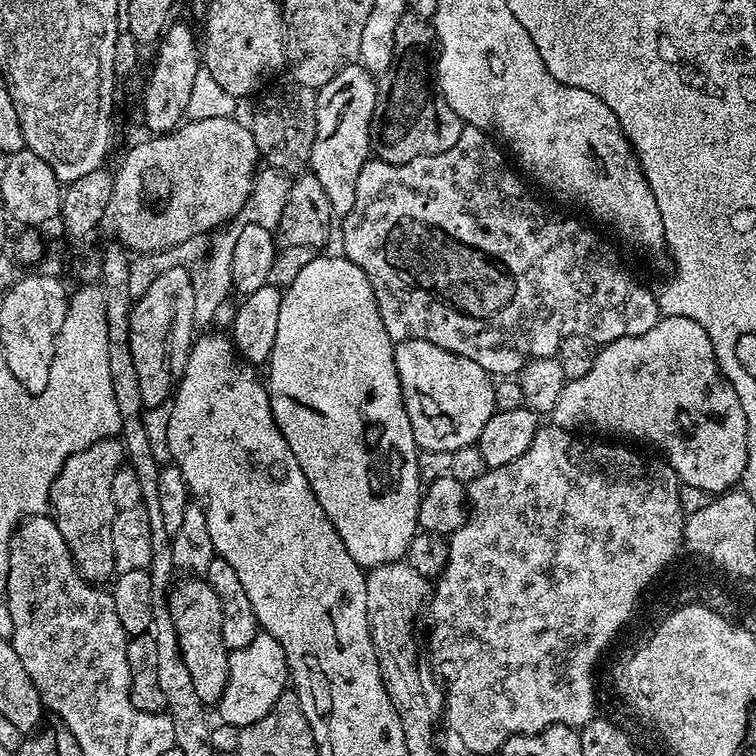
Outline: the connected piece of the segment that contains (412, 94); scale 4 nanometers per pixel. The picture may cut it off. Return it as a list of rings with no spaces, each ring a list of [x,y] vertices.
[[[404,12],[402,18],[398,18],[398,27],[394,29],[394,54],[390,69],[392,89],[388,92],[388,100],[377,99],[372,115],[370,152],[375,159],[386,163],[406,163],[420,155],[436,155],[440,151],[449,150],[458,141],[465,123],[440,92],[440,82],[436,75],[437,59],[438,41],[433,21],[427,16]]]

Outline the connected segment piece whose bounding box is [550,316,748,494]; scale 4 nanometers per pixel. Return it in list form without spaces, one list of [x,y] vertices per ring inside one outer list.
[[[661,316],[657,324],[650,326],[650,330],[646,330],[646,334],[618,338],[614,342],[603,345],[597,351],[596,361],[594,366],[590,366],[589,372],[582,374],[582,378],[574,378],[565,383],[562,398],[558,398],[558,406],[554,406],[554,410],[550,414],[550,420],[557,428],[567,428],[569,430],[589,428],[592,432],[609,432],[612,435],[609,437],[612,438],[633,436],[636,440],[645,440],[646,443],[653,444],[660,451],[657,453],[667,460],[668,465],[675,470],[676,478],[680,480],[681,484],[698,486],[702,490],[713,494],[723,494],[735,489],[744,479],[746,454],[748,453],[748,431],[746,430],[746,414],[742,414],[742,402],[738,402],[738,394],[732,383],[724,378],[724,374],[720,370],[720,364],[716,361],[714,346],[710,342],[706,330],[702,330],[702,326],[698,326],[698,322],[694,322],[685,316]]]

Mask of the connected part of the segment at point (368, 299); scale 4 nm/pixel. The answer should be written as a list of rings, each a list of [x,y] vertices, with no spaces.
[[[316,254],[308,266],[298,271],[294,282],[283,289],[283,294],[282,314],[278,314],[278,338],[274,338],[272,358],[266,365],[266,387],[278,430],[282,430],[282,438],[286,438],[290,450],[294,450],[294,458],[298,458],[298,466],[302,466],[302,474],[306,474],[310,490],[314,490],[314,498],[318,498],[322,510],[326,510],[326,518],[330,518],[334,530],[338,530],[346,550],[350,550],[350,558],[354,558],[354,562],[358,562],[365,570],[394,560],[403,560],[418,531],[422,464],[416,461],[418,449],[414,442],[414,430],[410,430],[410,418],[406,414],[402,386],[398,382],[398,370],[394,366],[394,342],[390,334],[386,334],[386,326],[382,326],[382,314],[378,314],[378,302],[374,298],[368,275],[343,254]]]

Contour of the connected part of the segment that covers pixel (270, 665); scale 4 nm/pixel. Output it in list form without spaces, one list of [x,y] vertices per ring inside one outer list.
[[[257,631],[250,646],[229,651],[228,681],[218,705],[219,719],[238,729],[250,726],[268,713],[289,684],[290,673],[282,646],[269,632]]]

